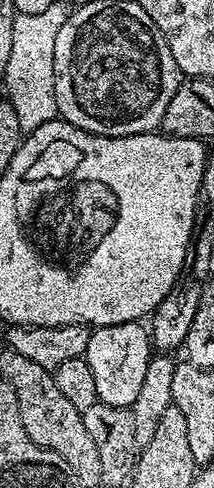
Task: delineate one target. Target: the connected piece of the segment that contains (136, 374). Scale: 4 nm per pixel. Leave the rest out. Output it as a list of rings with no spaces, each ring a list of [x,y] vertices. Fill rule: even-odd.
[[[130,320],[124,324],[104,324],[92,331],[86,360],[97,385],[99,403],[130,408],[145,378],[145,370],[153,355],[151,333],[142,323]]]

